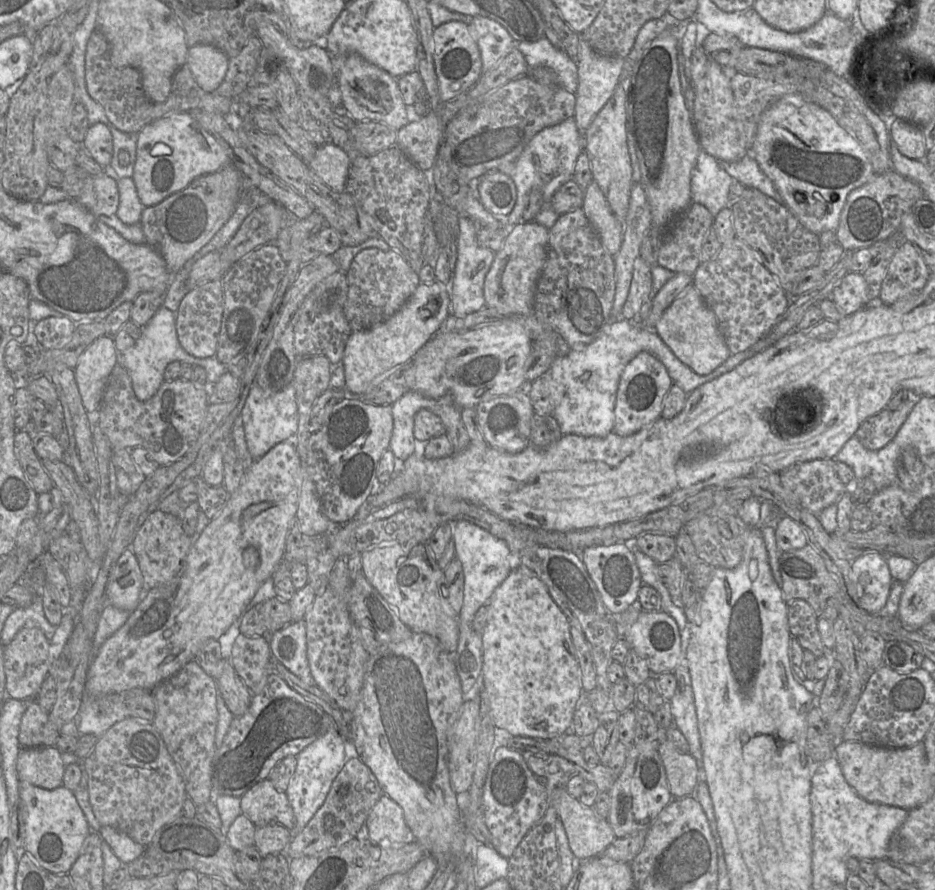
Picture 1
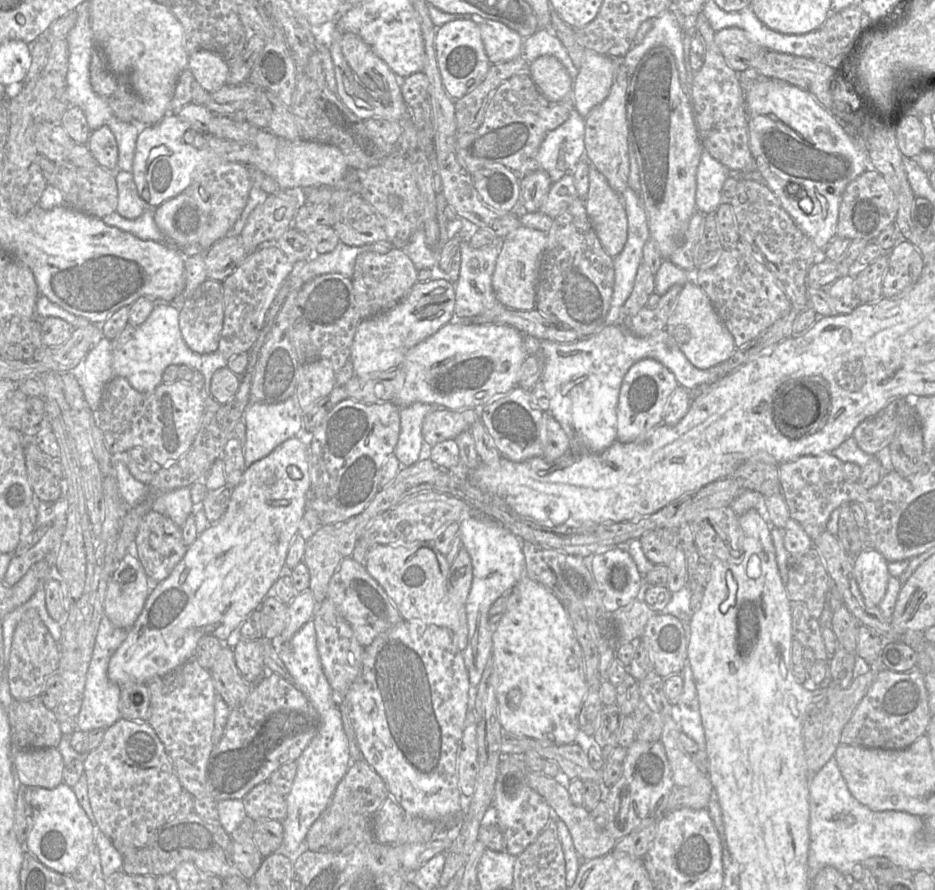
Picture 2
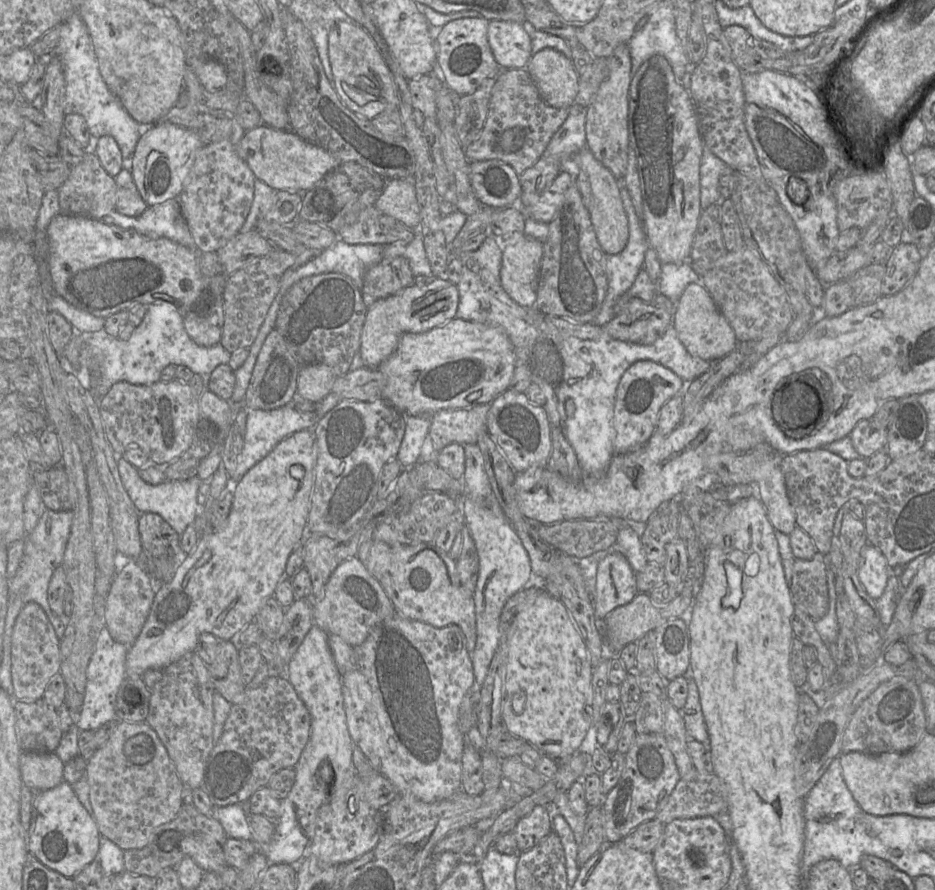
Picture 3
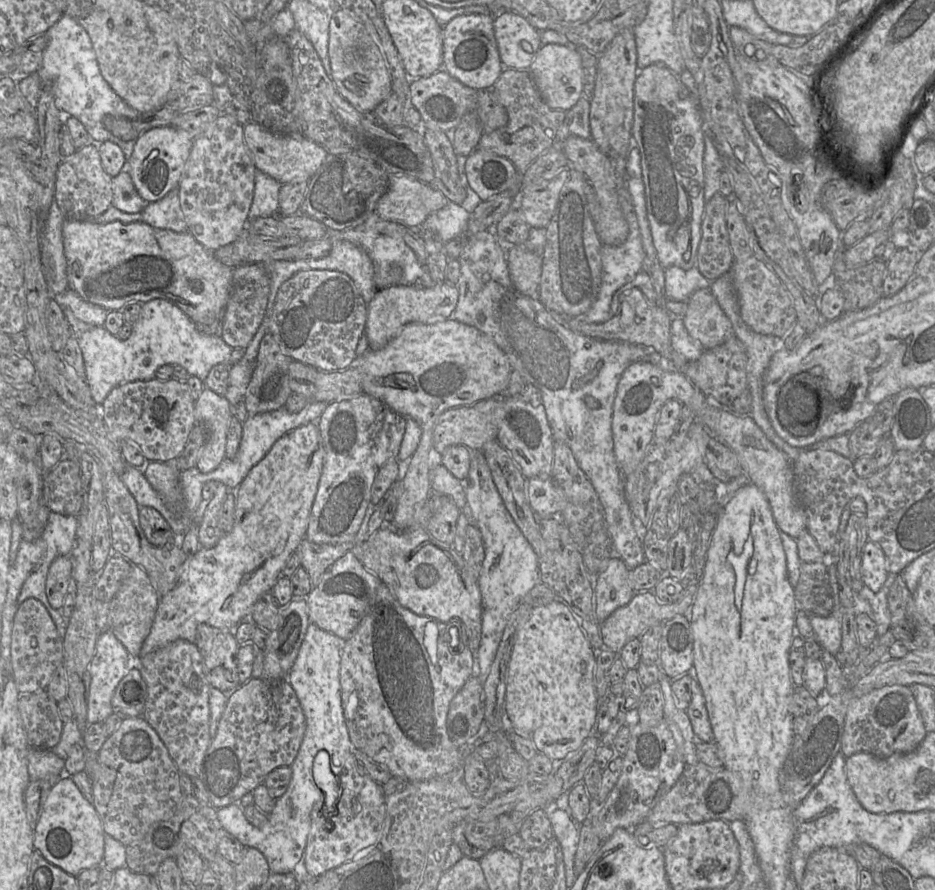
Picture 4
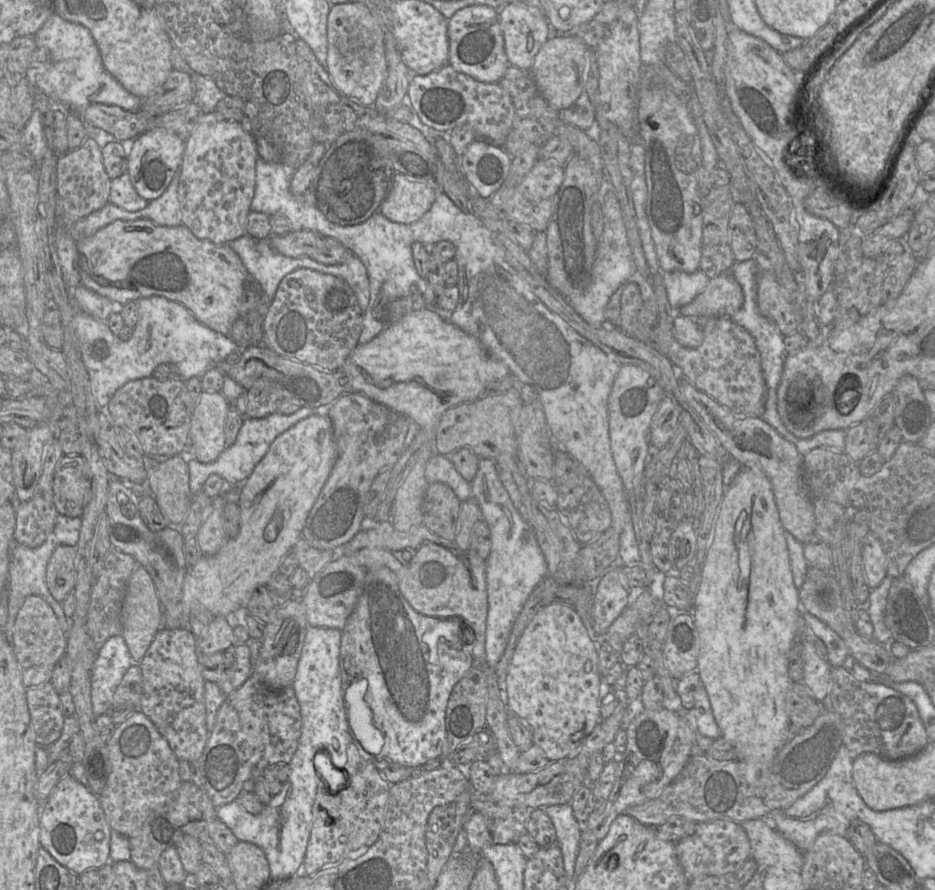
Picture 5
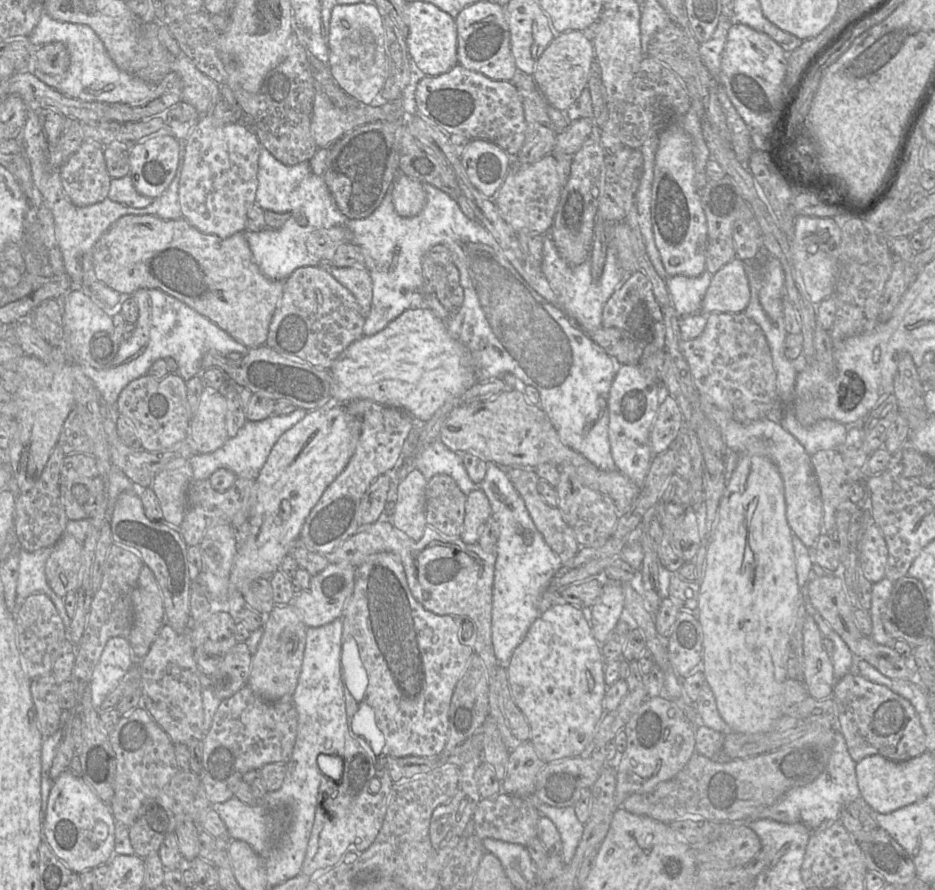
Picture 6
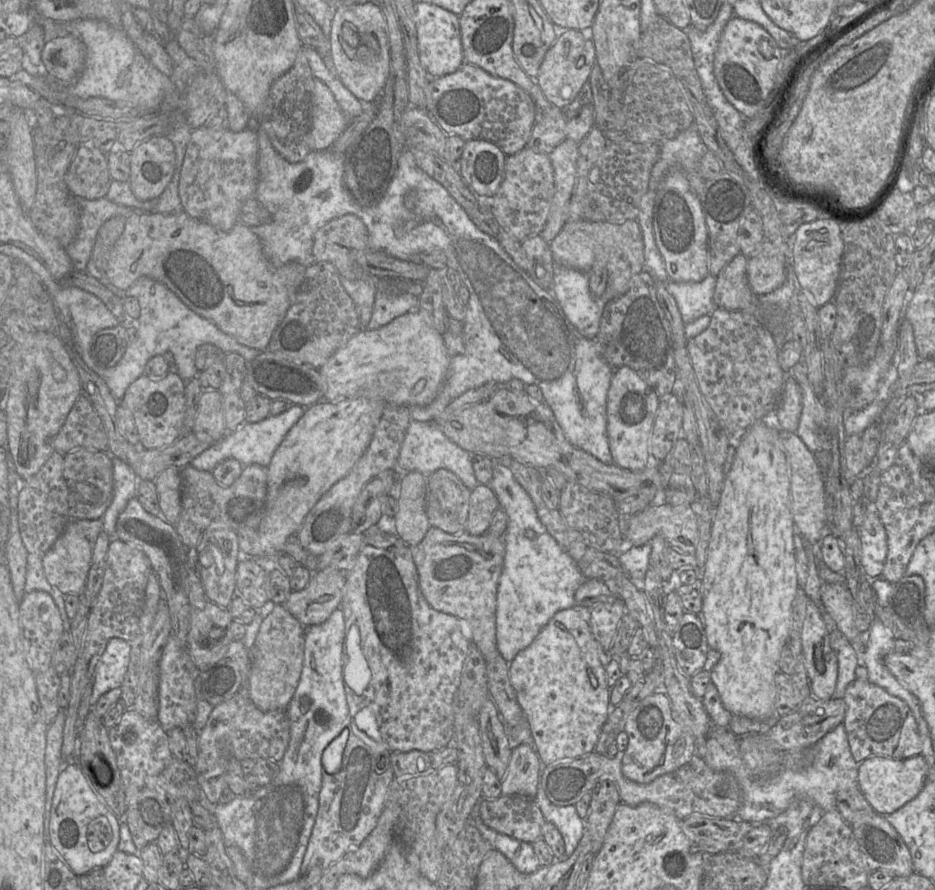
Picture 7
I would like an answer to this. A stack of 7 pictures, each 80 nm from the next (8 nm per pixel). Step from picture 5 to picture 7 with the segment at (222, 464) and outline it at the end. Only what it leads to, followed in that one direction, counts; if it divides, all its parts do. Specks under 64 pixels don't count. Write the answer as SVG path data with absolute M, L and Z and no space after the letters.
M291 405L289 409L278 415L269 415L267 418L256 423L245 422L232 433L227 433L220 441L195 457L191 464L194 468L212 472L214 468L226 459L236 459L243 466L258 464L267 467L272 456L289 430L304 415L305 408Z

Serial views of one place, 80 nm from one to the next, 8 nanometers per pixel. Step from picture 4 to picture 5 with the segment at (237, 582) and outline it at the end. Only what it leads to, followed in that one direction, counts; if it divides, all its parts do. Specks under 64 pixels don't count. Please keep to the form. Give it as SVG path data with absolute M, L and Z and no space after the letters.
M315 413L304 418L279 435L249 478L240 486L238 535L228 539L215 555L203 555L196 564L187 569L183 583L181 615L171 617L165 615L163 610L163 627L168 629L188 627L193 606L204 606L214 616L226 616L240 608L247 608L253 591L259 585L268 584L272 576L278 572L283 557L291 552L302 536L309 513L331 473L336 458L333 425L325 413Z

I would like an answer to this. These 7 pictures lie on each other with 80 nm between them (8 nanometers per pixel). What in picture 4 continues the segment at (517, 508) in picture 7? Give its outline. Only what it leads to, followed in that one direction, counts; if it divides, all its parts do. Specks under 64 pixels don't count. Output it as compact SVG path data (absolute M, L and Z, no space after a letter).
M470 450L470 468L468 478L460 480L464 483L467 505L461 510L467 515L469 525L476 526L482 535L485 558L478 578L482 597L482 636L478 650L479 676L486 677L501 642L503 632L512 613L518 608L522 598L540 583L539 559L533 548L507 511L502 498L493 481L490 468L481 450Z

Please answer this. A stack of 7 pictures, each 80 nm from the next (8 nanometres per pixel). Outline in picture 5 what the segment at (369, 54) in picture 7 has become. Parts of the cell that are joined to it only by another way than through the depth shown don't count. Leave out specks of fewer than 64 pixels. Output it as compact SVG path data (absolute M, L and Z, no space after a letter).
M361 1L332 5L327 20L327 72L346 97L373 106L386 78L384 33Z

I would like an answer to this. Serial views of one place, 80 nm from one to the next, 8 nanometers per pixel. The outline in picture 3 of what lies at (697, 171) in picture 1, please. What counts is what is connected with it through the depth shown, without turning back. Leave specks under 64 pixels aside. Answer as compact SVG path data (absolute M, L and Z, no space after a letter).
M704 145L700 163L700 204L702 210L718 202L719 179L733 171Z

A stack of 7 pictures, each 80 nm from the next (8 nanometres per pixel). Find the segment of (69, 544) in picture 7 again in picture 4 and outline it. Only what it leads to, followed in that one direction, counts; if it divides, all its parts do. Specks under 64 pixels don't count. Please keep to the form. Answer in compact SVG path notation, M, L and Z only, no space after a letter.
M72 556L57 557L51 564L46 580L46 595L54 609L61 609L72 578Z

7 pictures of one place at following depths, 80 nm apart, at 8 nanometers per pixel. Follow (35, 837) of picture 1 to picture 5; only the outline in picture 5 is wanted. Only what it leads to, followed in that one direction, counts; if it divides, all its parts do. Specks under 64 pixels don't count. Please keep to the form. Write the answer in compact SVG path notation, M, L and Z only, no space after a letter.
M70 773L63 776L51 791L39 816L40 845L60 864L75 874L99 869L110 862L109 825L98 795Z

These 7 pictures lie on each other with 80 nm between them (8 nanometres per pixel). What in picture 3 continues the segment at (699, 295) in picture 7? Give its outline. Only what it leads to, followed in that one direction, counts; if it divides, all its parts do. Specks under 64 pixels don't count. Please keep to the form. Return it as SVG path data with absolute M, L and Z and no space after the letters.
M689 262L666 263L661 267L658 292L676 303L685 288L694 282L700 282L700 276L692 269Z

